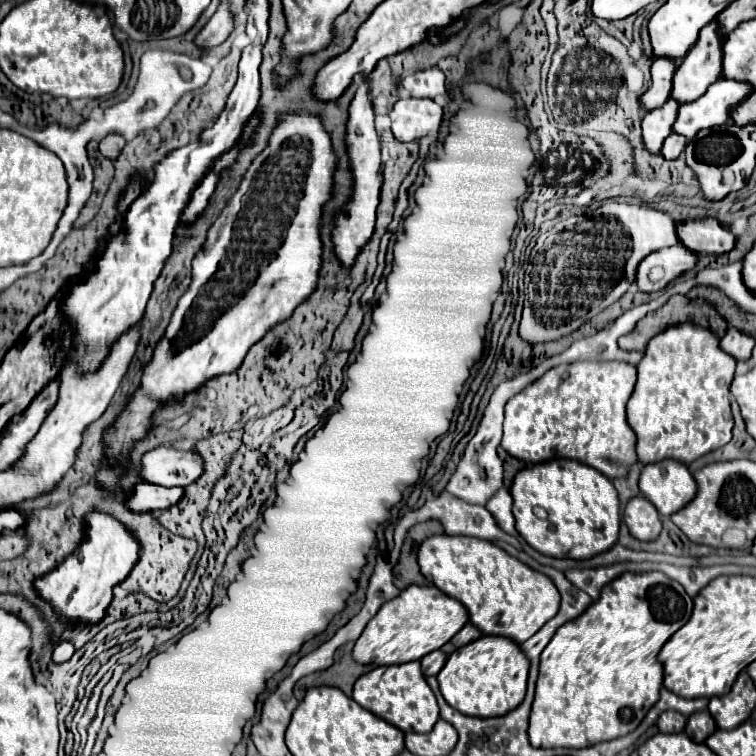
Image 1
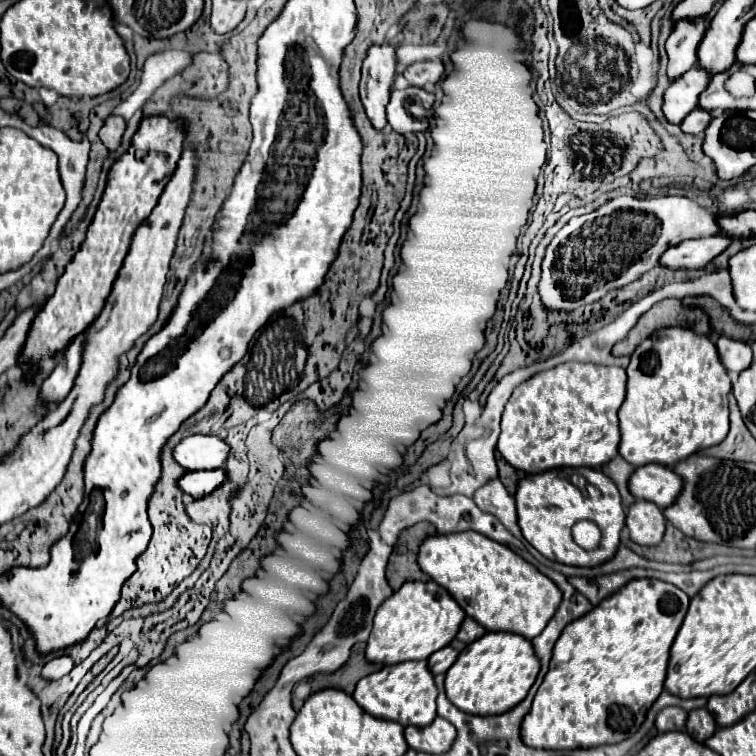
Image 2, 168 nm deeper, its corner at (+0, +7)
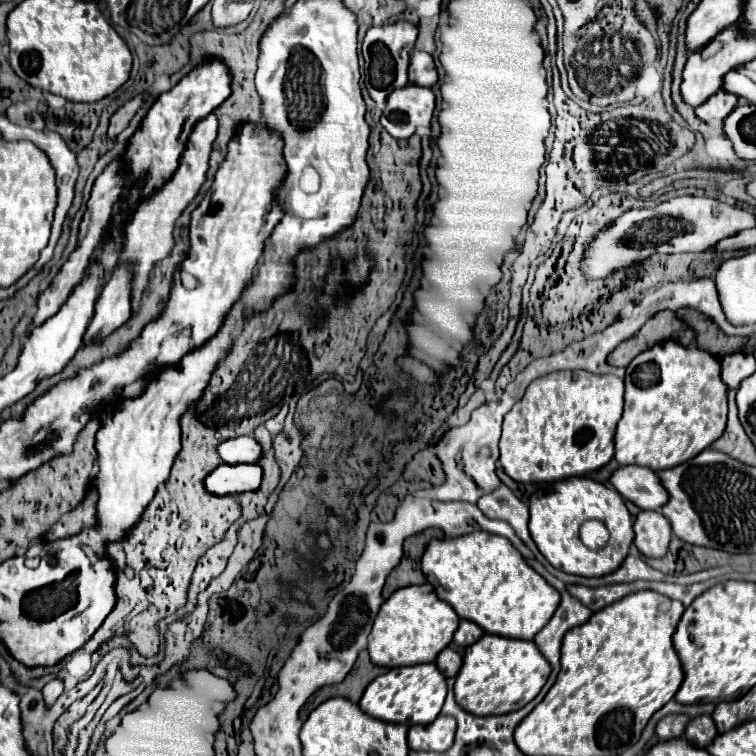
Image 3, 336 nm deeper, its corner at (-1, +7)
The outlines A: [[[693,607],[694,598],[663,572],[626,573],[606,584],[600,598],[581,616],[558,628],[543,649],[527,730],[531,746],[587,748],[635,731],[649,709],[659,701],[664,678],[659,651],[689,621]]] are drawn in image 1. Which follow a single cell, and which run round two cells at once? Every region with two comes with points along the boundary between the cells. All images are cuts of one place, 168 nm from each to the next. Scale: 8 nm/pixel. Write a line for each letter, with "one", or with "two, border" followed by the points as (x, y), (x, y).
A: one

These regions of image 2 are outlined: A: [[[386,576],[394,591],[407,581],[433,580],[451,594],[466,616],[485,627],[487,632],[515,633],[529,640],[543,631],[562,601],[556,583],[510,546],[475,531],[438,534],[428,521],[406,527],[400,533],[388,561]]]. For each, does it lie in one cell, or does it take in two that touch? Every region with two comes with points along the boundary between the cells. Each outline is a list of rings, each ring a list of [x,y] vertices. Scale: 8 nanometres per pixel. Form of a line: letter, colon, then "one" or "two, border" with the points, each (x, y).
A: two, border (437, 534), (427, 536), (418, 546), (417, 552), (418, 566), (430, 579)

